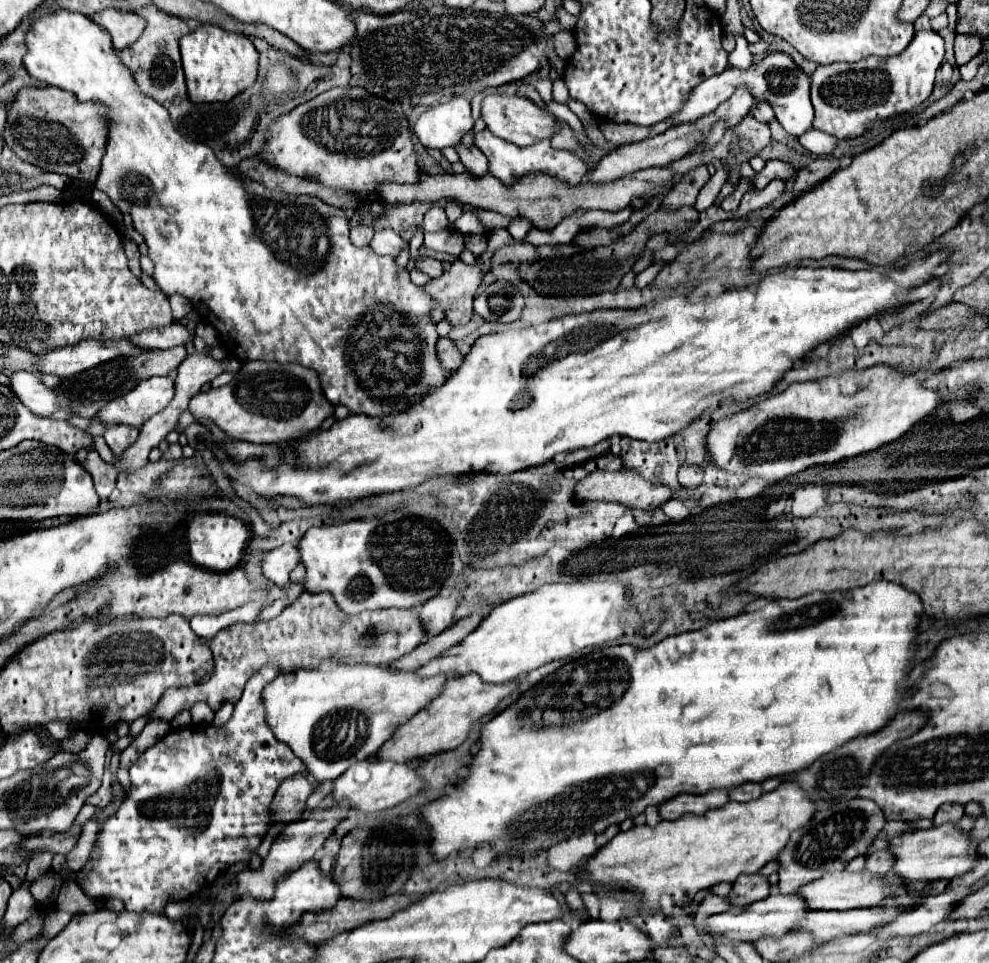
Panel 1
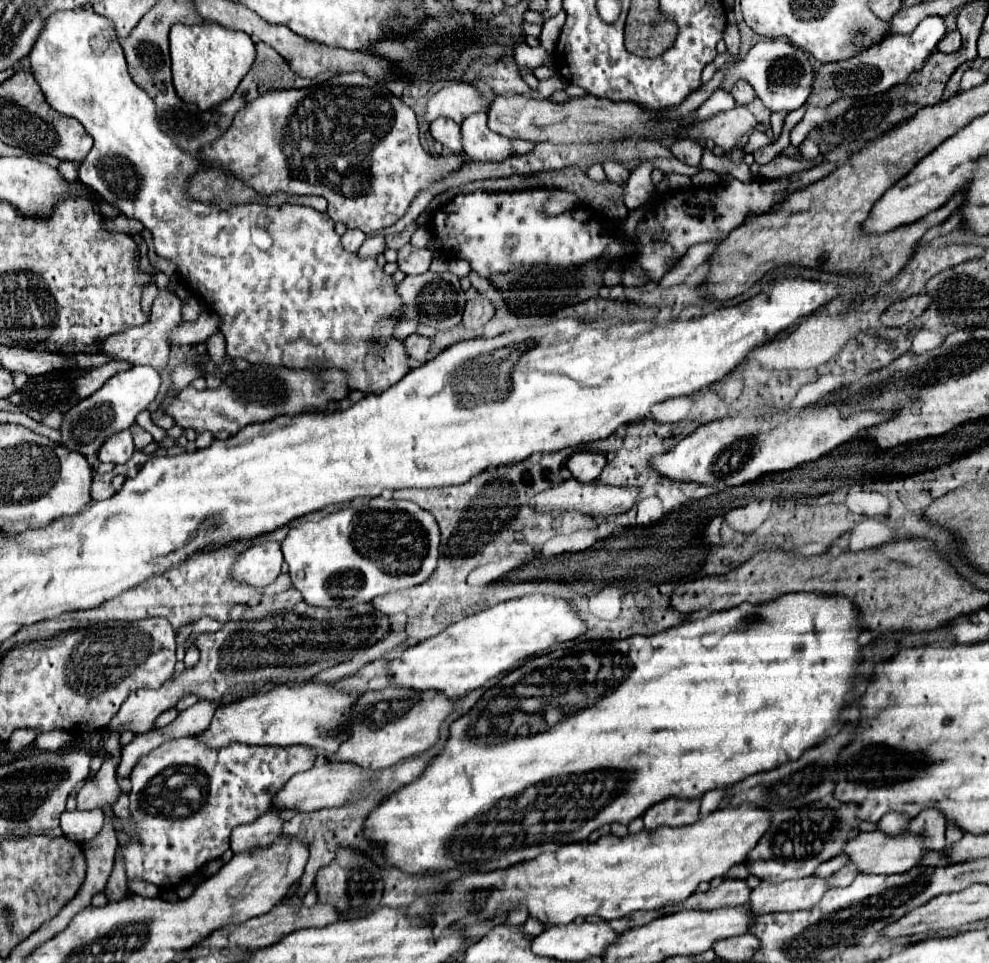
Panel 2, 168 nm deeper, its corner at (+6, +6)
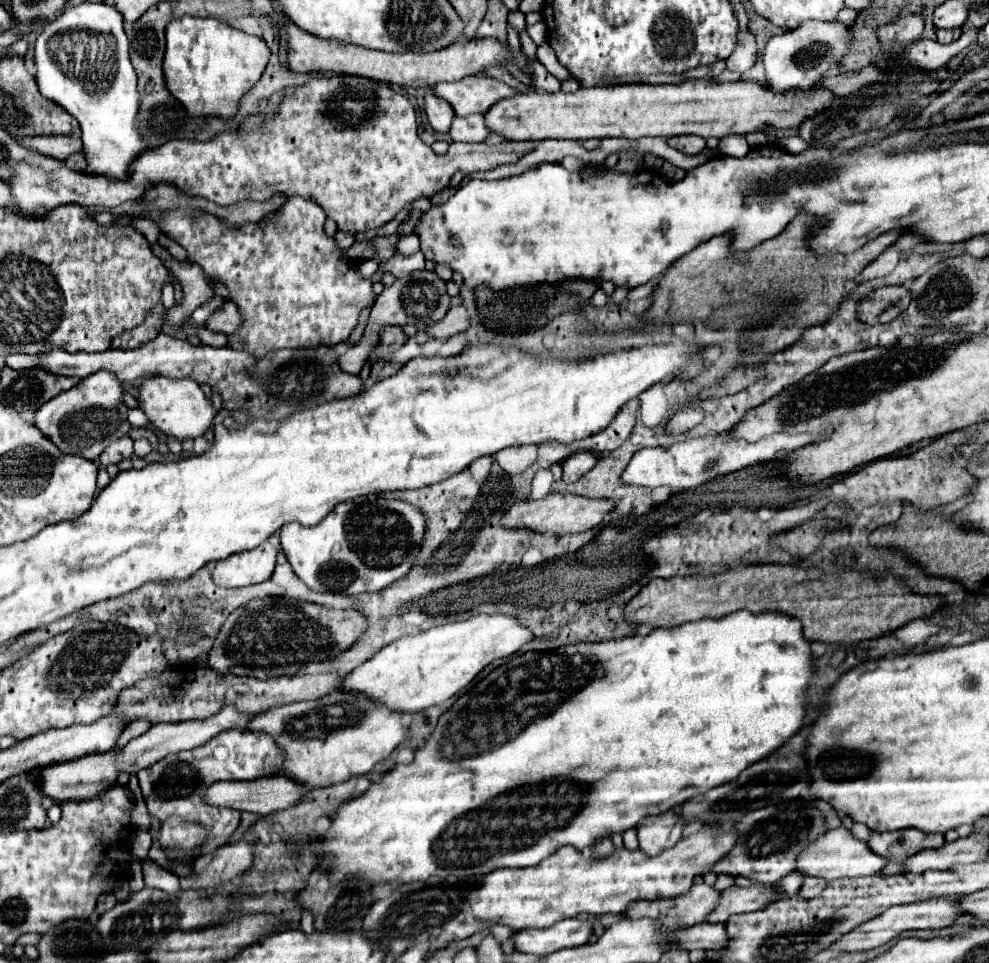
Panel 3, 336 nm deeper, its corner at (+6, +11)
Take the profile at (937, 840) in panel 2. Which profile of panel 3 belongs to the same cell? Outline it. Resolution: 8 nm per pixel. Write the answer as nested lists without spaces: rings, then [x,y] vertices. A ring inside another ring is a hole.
[[[898,829],[888,833],[874,831],[866,841],[866,845],[870,845],[880,857],[896,861],[904,861],[922,849],[938,849],[944,843],[942,833],[922,833],[918,829]]]

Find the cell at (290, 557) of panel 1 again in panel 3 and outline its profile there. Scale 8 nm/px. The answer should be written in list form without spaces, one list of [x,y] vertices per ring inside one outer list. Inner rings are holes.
[[[268,541],[260,543],[252,551],[230,555],[212,567],[212,581],[218,587],[246,587],[256,585],[272,577],[276,567],[278,549]]]

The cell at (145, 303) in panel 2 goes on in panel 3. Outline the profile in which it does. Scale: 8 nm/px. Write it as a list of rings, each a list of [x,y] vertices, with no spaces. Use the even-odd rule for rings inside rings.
[[[158,303],[142,324],[131,331],[117,335],[112,340],[111,348],[135,349],[156,338],[161,331],[164,312],[162,303]]]

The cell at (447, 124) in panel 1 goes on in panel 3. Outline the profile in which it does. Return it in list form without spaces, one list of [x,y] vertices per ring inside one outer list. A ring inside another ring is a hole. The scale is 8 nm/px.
[[[472,75],[454,83],[438,83],[434,85],[434,93],[446,99],[458,117],[466,117],[470,113],[484,115],[494,103],[516,95],[512,87],[486,75]]]

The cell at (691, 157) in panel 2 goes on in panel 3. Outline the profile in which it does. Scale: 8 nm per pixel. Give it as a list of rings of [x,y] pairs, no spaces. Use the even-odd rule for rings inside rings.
[[[680,135],[680,137],[670,137],[668,139],[668,145],[682,151],[682,153],[688,153],[688,155],[698,155],[704,151],[706,147],[706,139],[698,137],[698,135]]]

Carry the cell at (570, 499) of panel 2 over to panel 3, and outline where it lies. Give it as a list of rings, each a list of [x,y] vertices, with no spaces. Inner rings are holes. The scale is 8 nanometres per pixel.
[[[550,493],[538,501],[516,501],[506,515],[502,517],[502,527],[506,529],[530,529],[536,533],[546,535],[570,535],[570,533],[582,533],[588,529],[594,529],[602,519],[614,509],[614,503],[608,499],[588,499],[578,495],[560,495]]]

